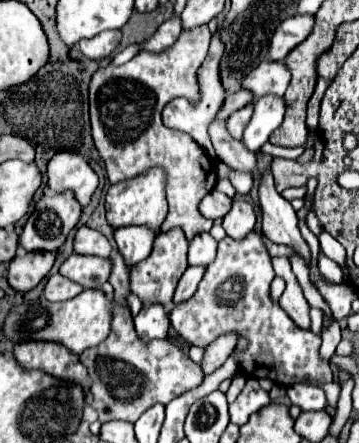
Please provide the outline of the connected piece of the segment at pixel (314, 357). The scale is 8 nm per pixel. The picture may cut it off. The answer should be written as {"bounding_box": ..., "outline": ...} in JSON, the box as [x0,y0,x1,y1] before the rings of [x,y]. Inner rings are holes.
{"bounding_box":[169,232,333,386],"outline":[[[251,232],[241,242],[229,236],[219,240],[215,262],[207,266],[193,298],[175,304],[169,314],[175,332],[189,344],[201,348],[227,332],[237,332],[241,338],[247,338],[249,344],[237,364],[249,378],[269,378],[281,386],[293,386],[309,380],[321,384],[331,382],[333,374],[329,362],[319,358],[319,338],[313,332],[299,328],[283,312],[283,308],[271,300],[273,276],[271,256],[267,254],[259,232]],[[235,296],[241,298],[235,302]]]}

